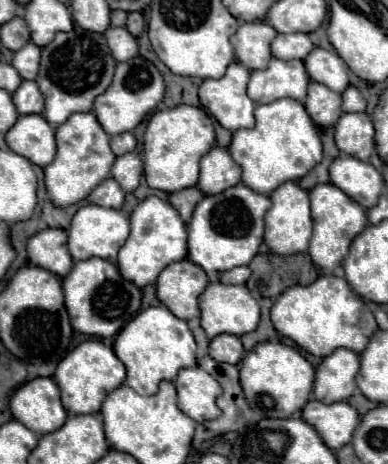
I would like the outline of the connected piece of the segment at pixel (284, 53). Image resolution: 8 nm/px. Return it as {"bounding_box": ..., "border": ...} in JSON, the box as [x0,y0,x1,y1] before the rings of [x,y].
{"bounding_box":[270,32,314,60],"border":[[[296,32],[296,34],[278,34],[272,40],[270,48],[272,48],[272,54],[280,60],[294,60],[294,58],[304,60],[314,48],[314,44],[310,42],[308,34]]]}

